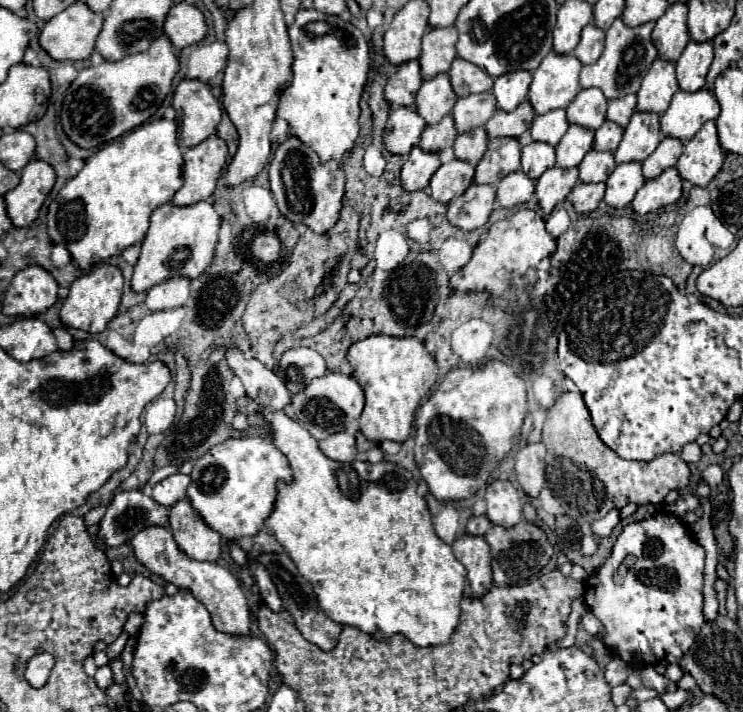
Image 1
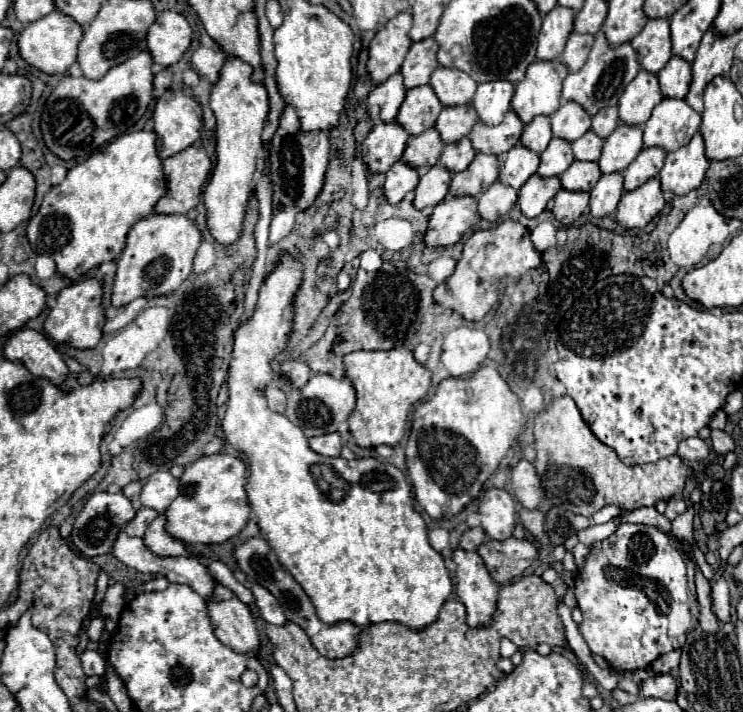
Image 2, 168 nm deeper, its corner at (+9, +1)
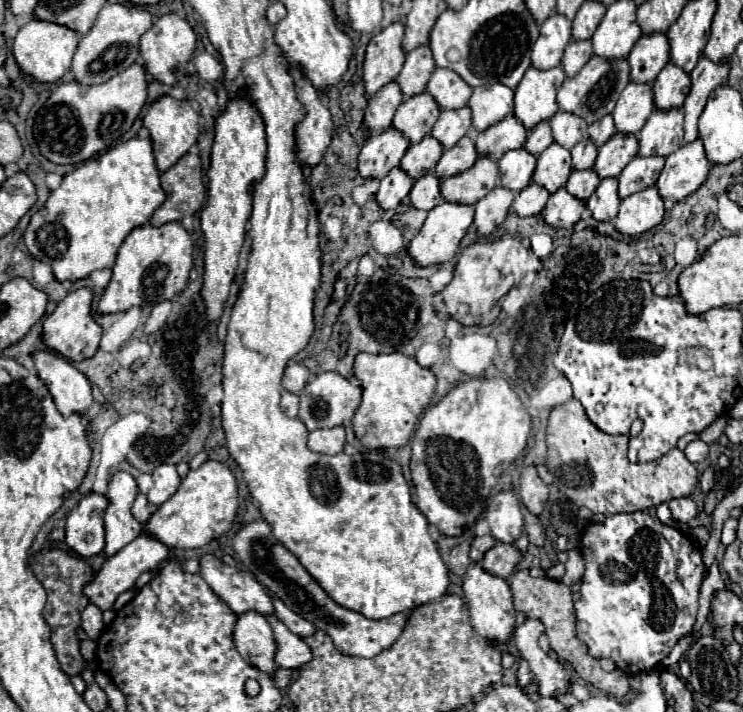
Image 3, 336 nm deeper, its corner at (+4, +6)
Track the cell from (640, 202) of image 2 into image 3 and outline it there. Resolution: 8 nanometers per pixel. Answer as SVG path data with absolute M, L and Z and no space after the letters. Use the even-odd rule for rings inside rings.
M650 186L638 194L632 194L620 202L620 212L616 216L616 230L626 236L640 236L662 222L664 202L656 190Z

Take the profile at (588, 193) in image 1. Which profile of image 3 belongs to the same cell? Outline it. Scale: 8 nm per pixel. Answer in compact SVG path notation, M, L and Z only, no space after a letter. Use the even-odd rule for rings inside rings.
M564 188L554 192L548 202L546 202L546 208L544 208L544 222L550 226L550 228L572 228L578 220L580 220L580 214L584 212L584 202L570 196Z

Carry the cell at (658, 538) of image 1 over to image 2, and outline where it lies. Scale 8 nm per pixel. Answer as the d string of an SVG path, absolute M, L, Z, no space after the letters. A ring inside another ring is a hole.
M621 523L613 535L601 541L601 553L603 555L593 555L591 551L583 571L579 571L579 575L575 577L575 597L583 613L579 631L587 641L591 653L605 657L615 671L647 669L659 655L673 651L671 639L667 635L667 613L671 609L671 603L689 603L691 599L697 599L695 563L693 562L693 587L687 587L687 565L677 539L659 531L657 527L637 523Z

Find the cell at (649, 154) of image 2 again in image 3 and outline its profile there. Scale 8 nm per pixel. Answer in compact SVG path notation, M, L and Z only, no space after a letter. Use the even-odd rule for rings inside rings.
M636 156L618 176L618 184L620 184L618 196L626 198L654 186L658 174L662 172L662 166L664 166L664 158L660 156L650 156L650 158Z

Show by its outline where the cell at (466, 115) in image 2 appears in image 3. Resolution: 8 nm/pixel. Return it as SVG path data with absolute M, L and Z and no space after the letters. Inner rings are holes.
M460 108L460 110L444 110L438 116L438 122L432 128L432 136L444 146L450 148L454 146L470 128L472 118L470 118L470 110L468 108Z

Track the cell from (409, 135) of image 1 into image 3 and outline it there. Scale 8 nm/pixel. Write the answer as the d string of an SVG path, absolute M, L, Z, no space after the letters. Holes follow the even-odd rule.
M394 128L372 134L358 156L358 174L362 178L382 180L392 168L400 164L408 146L410 144L406 142L406 138Z

